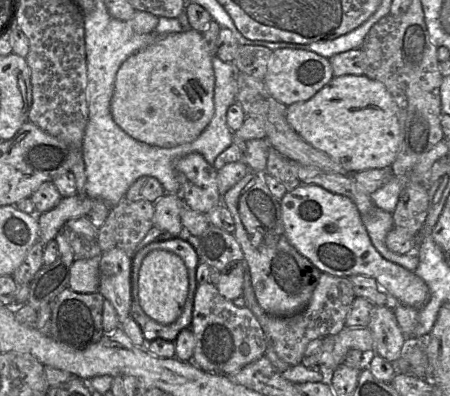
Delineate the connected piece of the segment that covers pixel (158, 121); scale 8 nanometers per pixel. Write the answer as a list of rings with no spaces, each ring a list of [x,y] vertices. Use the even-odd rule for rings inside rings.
[[[189,29],[156,36],[148,46],[130,55],[116,73],[111,99],[115,123],[138,141],[159,147],[175,147],[194,141],[214,115],[215,74],[202,32]]]

